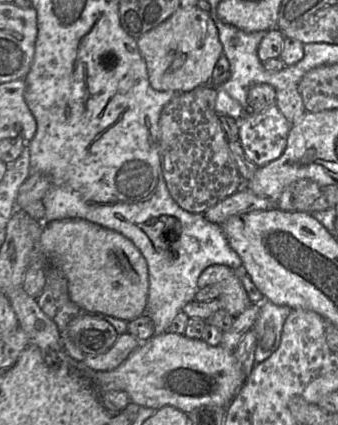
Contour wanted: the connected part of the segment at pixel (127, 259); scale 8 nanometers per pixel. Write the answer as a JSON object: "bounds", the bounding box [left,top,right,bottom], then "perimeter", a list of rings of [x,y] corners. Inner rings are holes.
{"bounds":[40,219,148,322],"perimeter":[[[83,219],[44,221],[40,245],[49,266],[61,272],[72,303],[86,313],[101,313],[125,322],[144,314],[148,295],[145,259],[122,234]]]}

